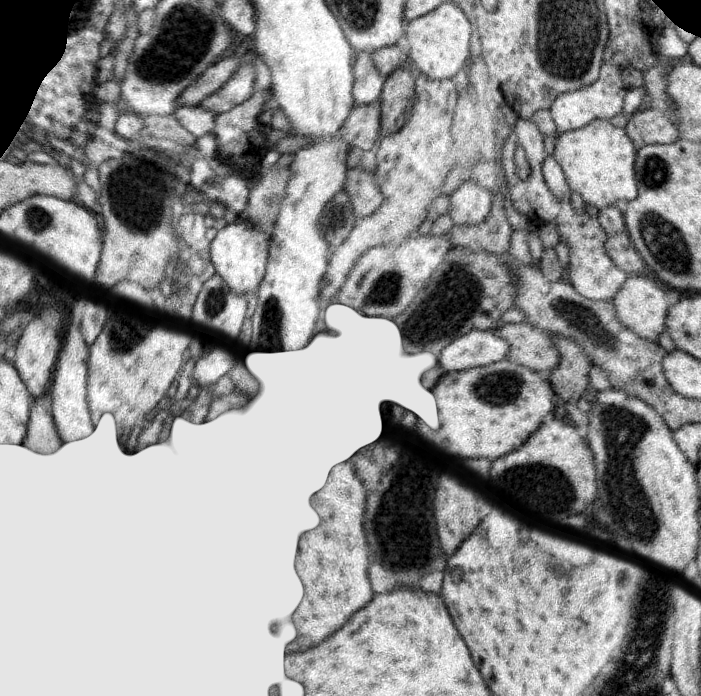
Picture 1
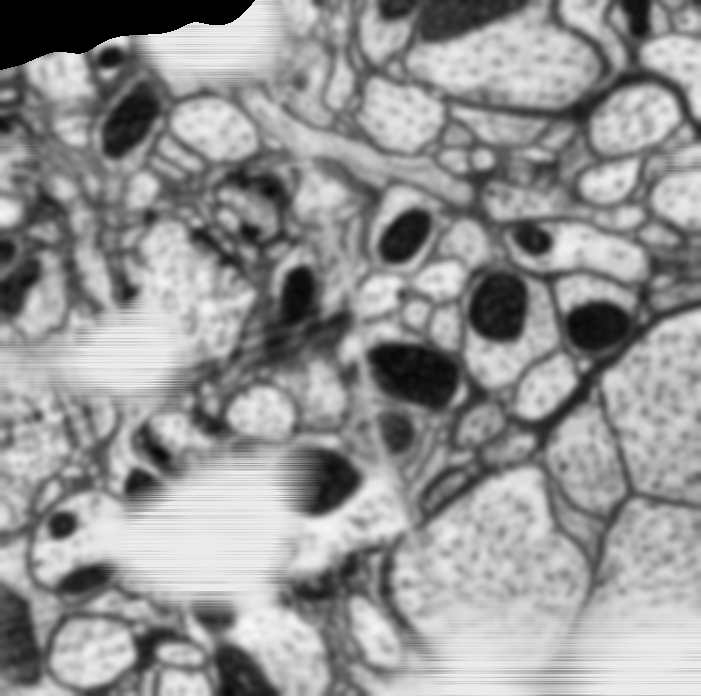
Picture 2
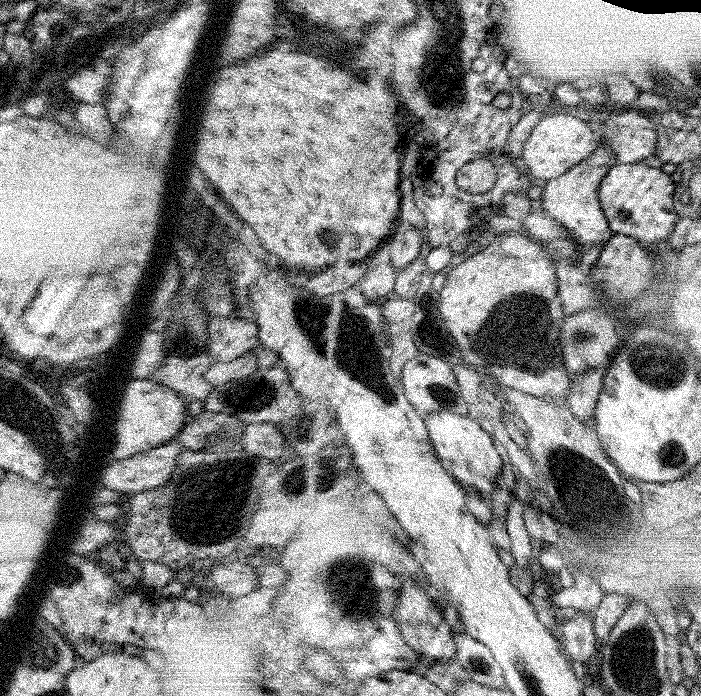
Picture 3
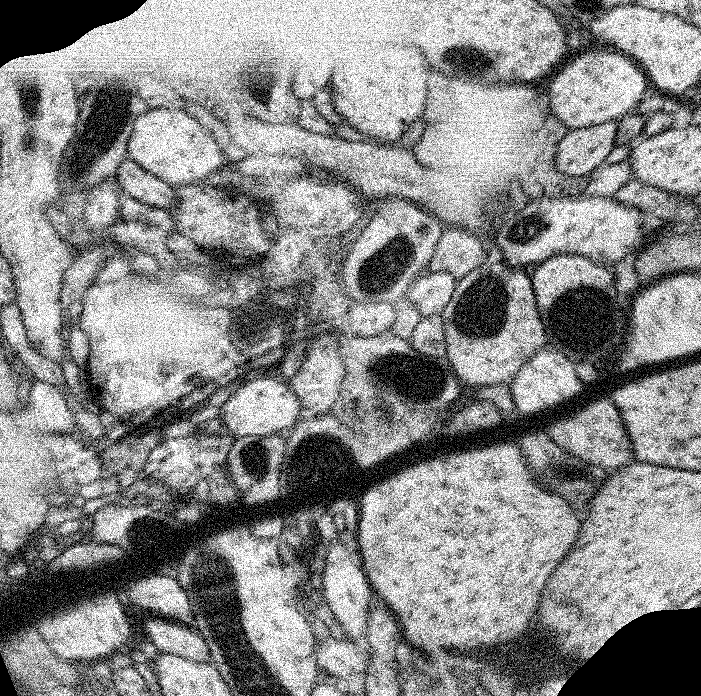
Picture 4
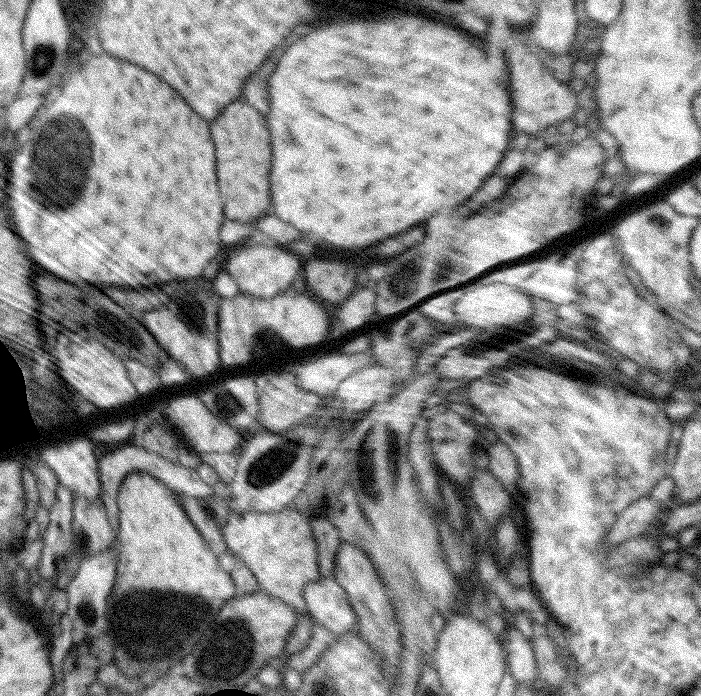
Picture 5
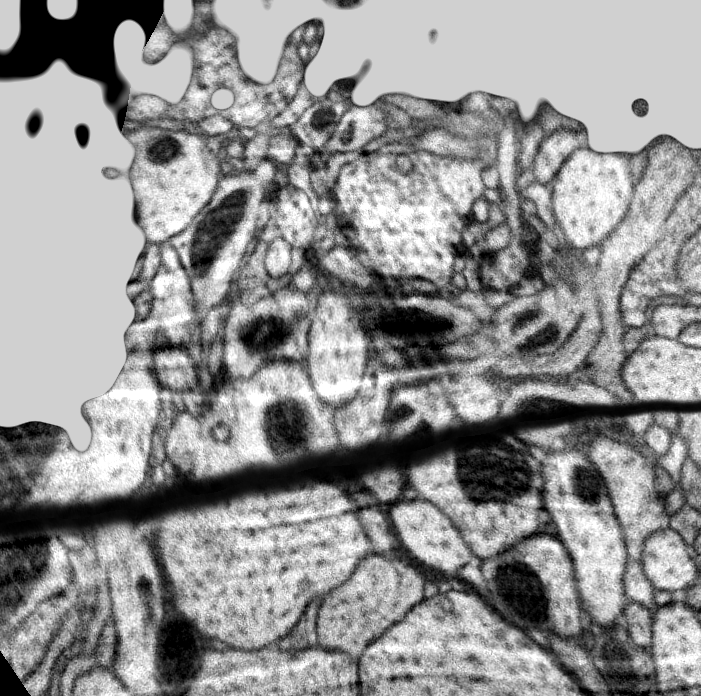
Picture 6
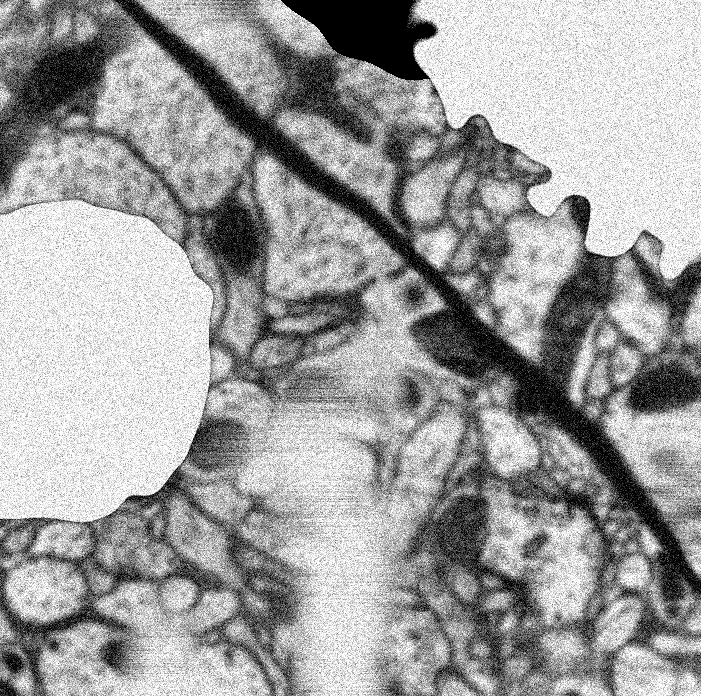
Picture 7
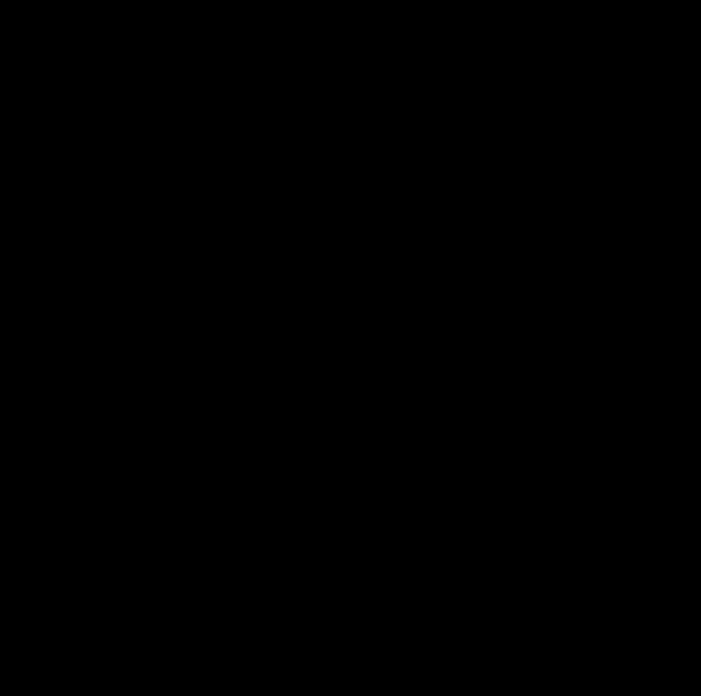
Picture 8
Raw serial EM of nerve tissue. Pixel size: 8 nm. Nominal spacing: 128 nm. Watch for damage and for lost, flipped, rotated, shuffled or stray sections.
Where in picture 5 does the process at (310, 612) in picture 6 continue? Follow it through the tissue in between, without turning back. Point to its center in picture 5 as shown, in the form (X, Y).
(257, 93)

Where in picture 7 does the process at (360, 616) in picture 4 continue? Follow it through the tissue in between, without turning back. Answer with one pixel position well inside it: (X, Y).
(436, 244)

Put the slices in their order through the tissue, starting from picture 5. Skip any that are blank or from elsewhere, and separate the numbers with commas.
5, 6, 2, 4, 7, 1, 3

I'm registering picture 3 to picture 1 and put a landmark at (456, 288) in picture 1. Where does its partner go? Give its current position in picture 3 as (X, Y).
(202, 520)

